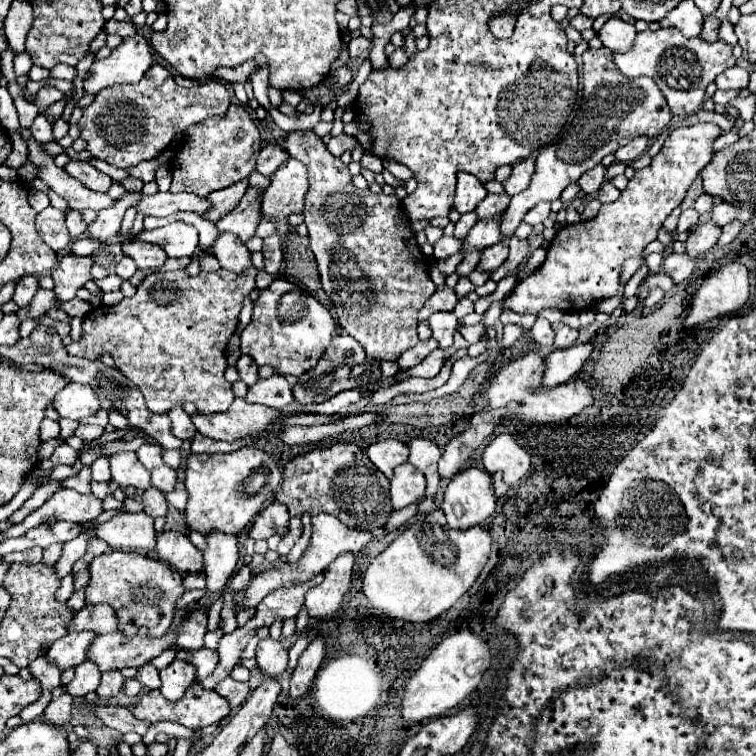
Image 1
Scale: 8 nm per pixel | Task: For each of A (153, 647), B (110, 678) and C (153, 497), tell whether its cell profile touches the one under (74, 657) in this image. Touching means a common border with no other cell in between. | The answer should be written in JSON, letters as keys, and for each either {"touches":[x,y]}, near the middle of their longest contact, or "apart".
{"A":{"touches":[90,645]},"B":"apart","C":"apart"}

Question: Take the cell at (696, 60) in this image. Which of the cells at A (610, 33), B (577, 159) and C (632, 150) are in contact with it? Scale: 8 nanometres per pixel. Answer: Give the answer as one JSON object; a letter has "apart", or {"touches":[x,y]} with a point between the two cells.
{"A":{"touches":[631,46]},"B":{"touches":[647,77]},"C":"apart"}

